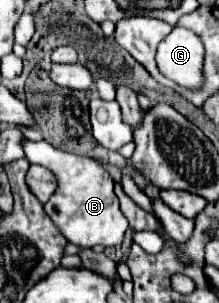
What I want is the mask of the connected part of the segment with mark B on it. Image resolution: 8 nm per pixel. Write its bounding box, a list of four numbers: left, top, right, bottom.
[24,140,128,248]

